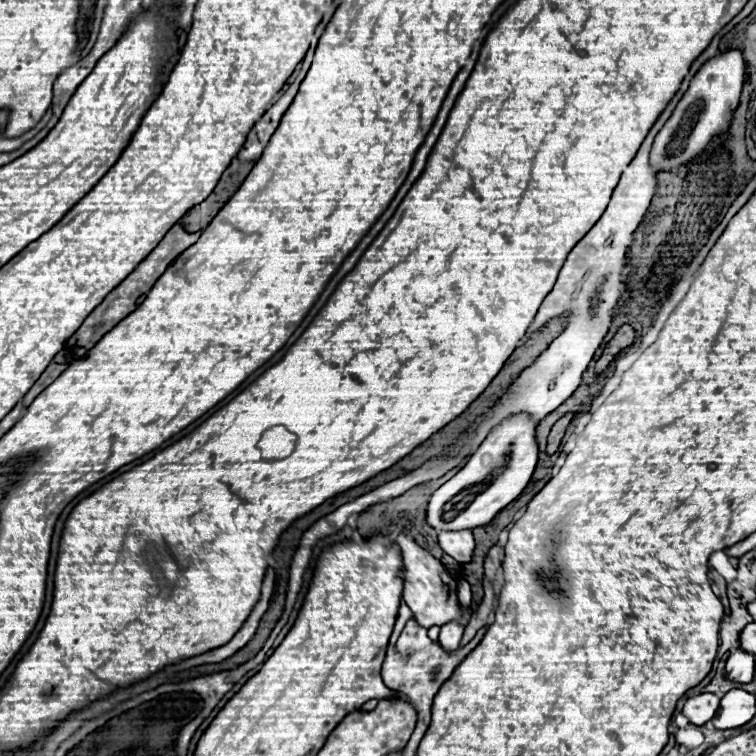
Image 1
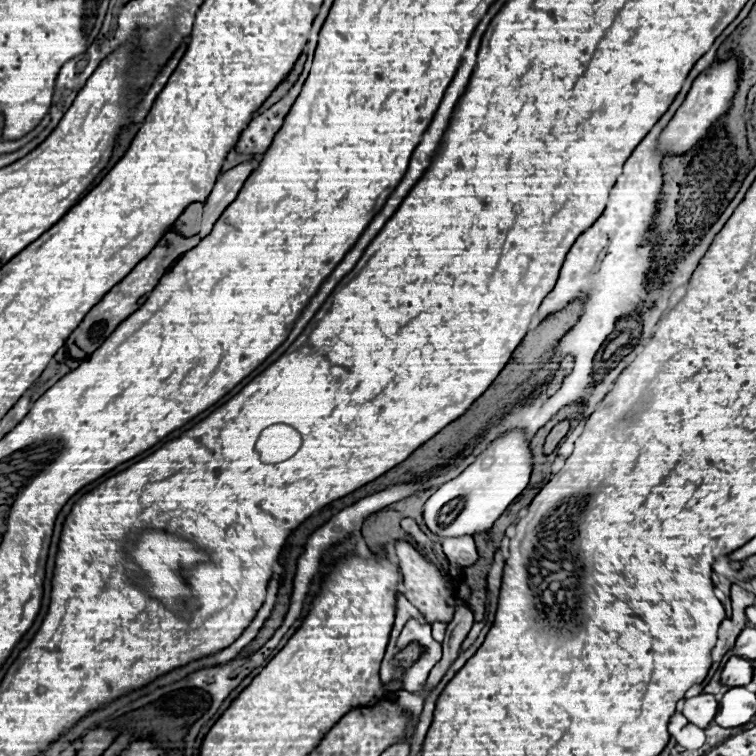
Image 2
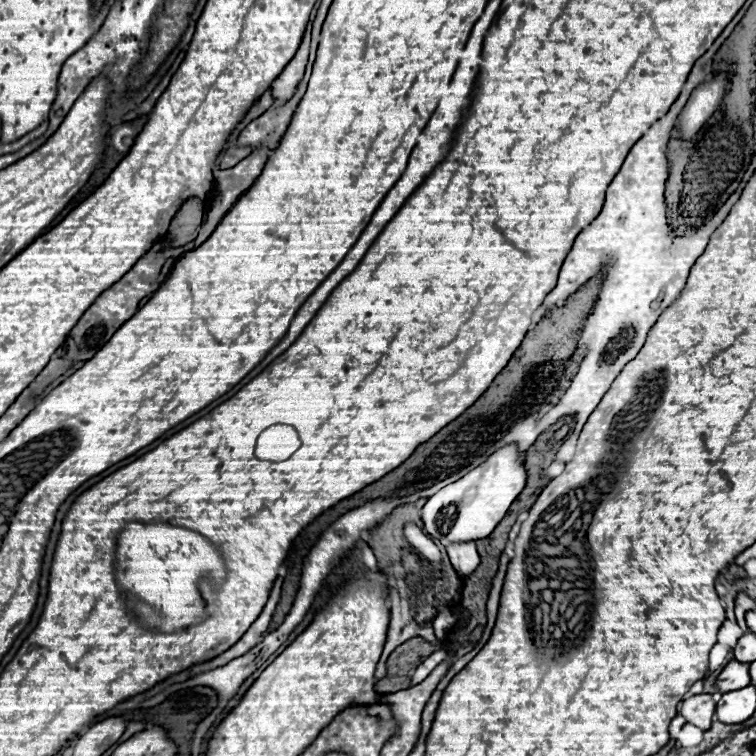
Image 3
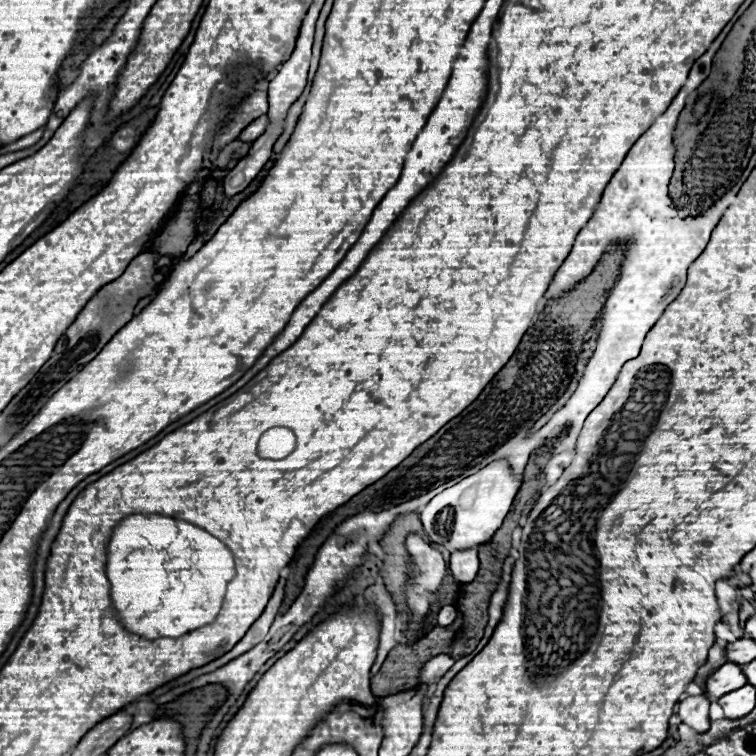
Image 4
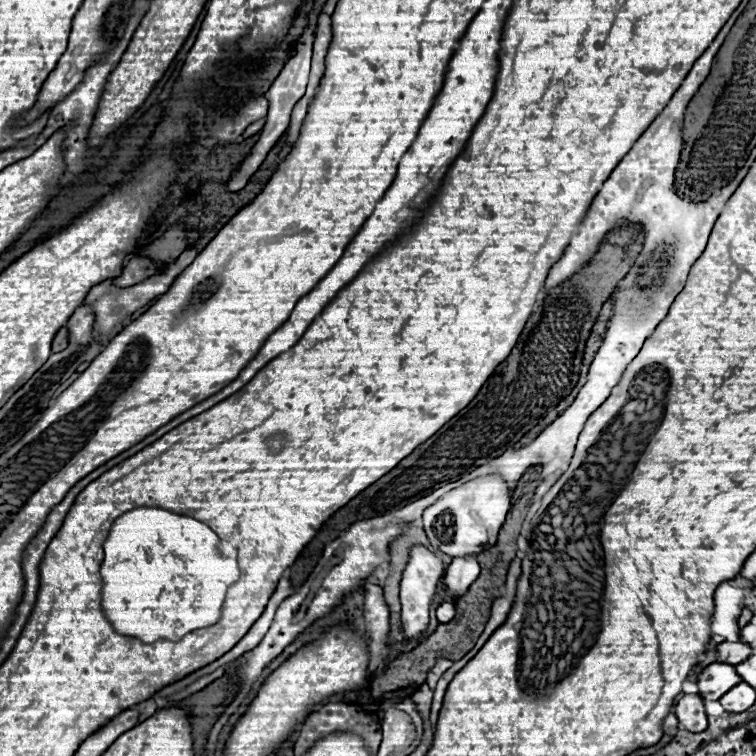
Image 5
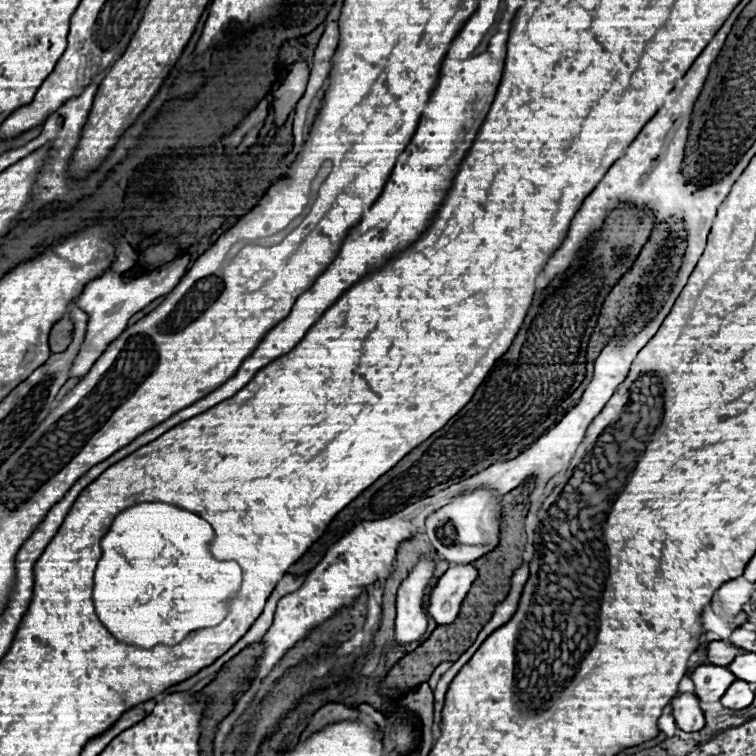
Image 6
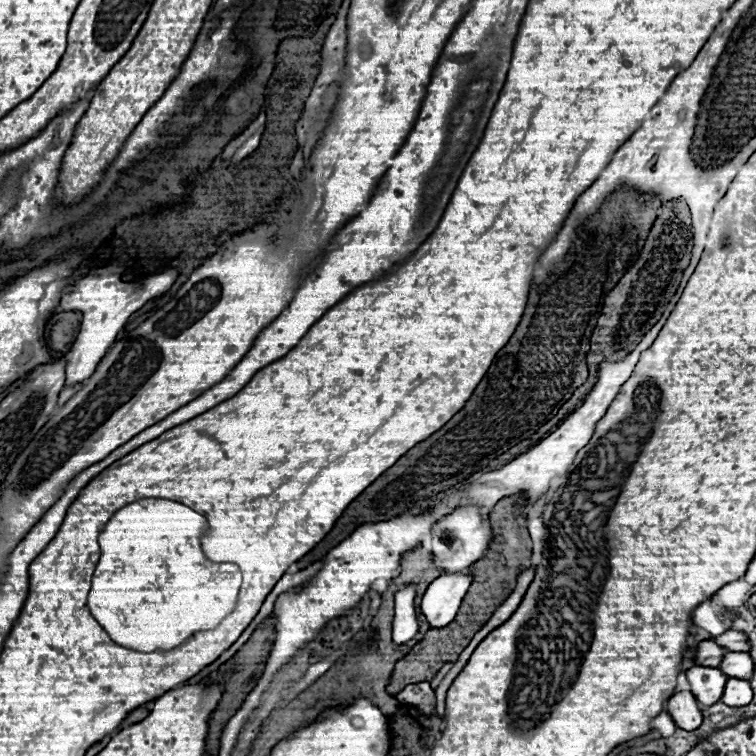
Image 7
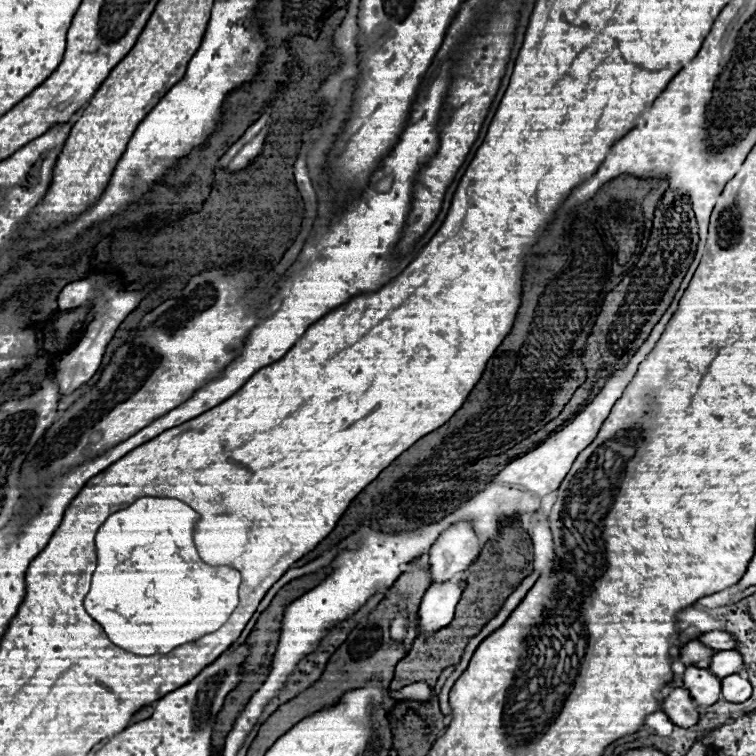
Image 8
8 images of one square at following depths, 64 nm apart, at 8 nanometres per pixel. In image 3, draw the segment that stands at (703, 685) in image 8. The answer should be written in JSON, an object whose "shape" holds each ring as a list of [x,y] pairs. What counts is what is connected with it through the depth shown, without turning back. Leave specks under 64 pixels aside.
{"shape":[[[738,660],[728,662],[716,680],[716,686],[720,692],[738,690],[748,684],[750,684],[750,666],[746,662],[738,662]]]}

